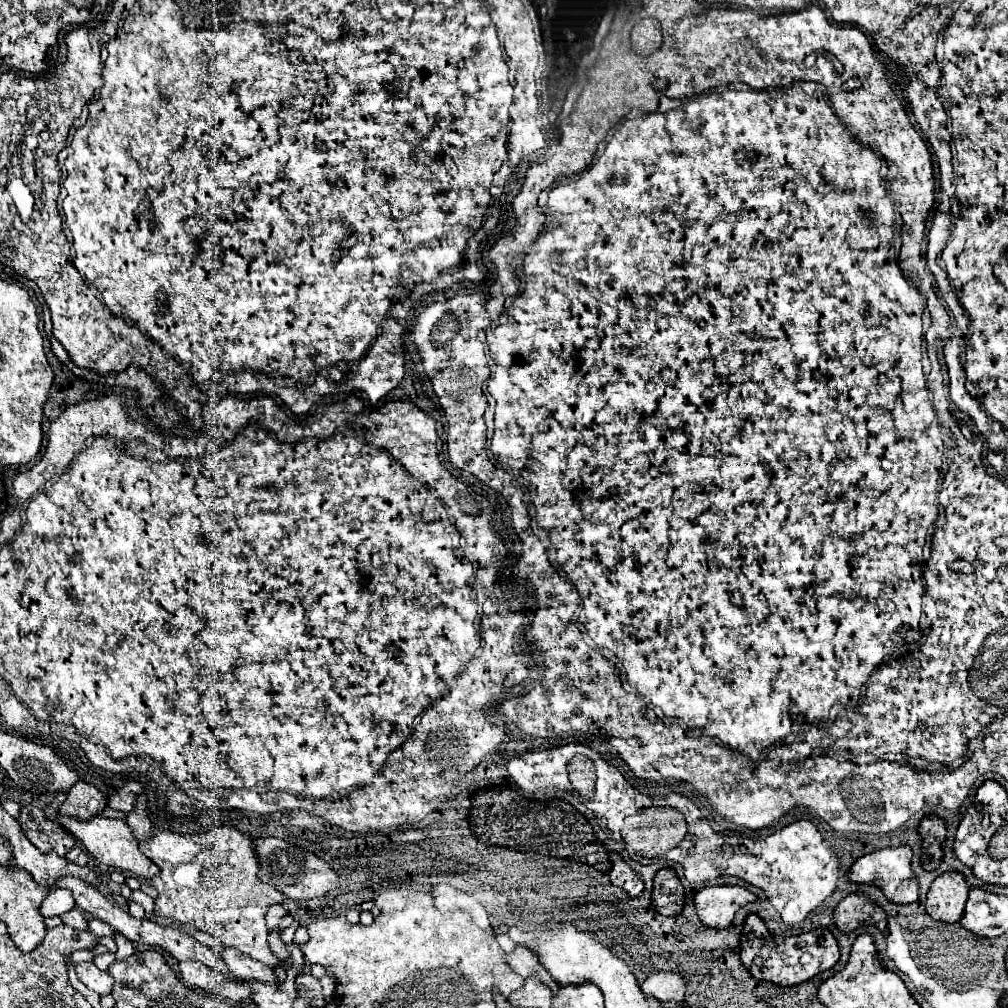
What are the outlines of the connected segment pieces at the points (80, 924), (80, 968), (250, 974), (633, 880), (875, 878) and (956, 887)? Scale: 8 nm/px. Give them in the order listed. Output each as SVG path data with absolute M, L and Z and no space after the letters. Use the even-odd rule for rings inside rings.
M72 908L70 912L62 914L62 922L76 928L76 930L88 930L88 918L80 908Z
M80 962L76 964L76 974L80 981L94 990L100 996L105 996L111 993L113 987L113 978L108 972L102 972L94 966L94 962Z
M224 946L224 950L220 952L220 956L226 962L228 972L232 976L242 978L242 980L260 980L260 982L266 982L266 984L276 984L272 968L266 966L266 964L262 964L262 962L252 960L248 954Z
M610 854L614 858L612 870L610 870L610 882L624 888L630 896L640 896L644 890L644 882L640 880L640 876L622 860L620 854Z
M896 846L896 848L882 848L872 854L858 858L848 874L852 882L860 884L876 884L884 890L886 898L896 904L912 904L918 900L918 880L912 870L912 848L910 846Z
M946 872L928 890L926 910L934 920L960 922L968 898L968 884L962 872Z

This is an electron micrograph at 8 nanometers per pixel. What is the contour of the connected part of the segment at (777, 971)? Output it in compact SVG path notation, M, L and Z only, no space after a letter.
M750 914L744 922L744 930L740 936L740 960L752 972L752 976L760 980L768 980L778 986L796 986L818 976L820 972L830 970L838 962L838 958L840 948L836 940L822 940L822 948L812 948L812 956L808 956L800 946L784 948L784 940L776 938L756 914Z

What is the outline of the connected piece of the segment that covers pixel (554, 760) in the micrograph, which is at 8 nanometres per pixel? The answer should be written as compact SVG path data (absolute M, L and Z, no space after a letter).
M568 742L564 746L550 748L550 750L532 750L532 752L518 754L518 756L510 758L504 768L506 768L508 776L514 780L514 784L528 794L544 794L546 790L552 790L552 788L564 788L564 790L572 792L566 764L570 762L570 758L574 754L580 754L580 752L576 752L576 744L580 744L580 742Z

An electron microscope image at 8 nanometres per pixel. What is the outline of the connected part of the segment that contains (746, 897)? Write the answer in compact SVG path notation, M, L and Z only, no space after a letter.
M706 886L696 892L694 906L702 924L710 928L728 928L734 914L754 900L756 894L744 886Z

